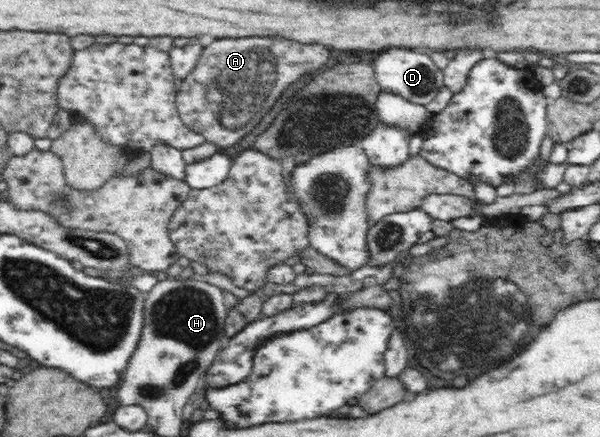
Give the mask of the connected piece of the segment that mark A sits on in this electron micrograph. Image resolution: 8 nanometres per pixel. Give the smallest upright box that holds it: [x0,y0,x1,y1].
[176,38,332,151]

